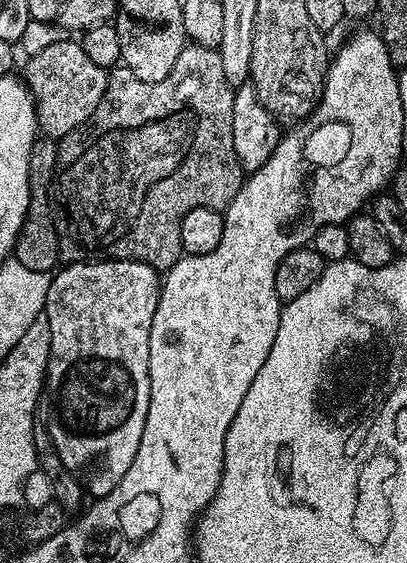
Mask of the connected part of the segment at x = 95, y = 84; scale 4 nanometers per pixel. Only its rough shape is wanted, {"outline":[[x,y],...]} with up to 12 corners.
{"outline":[[52,42],[22,77],[41,135],[64,138],[98,108],[109,71]]}

